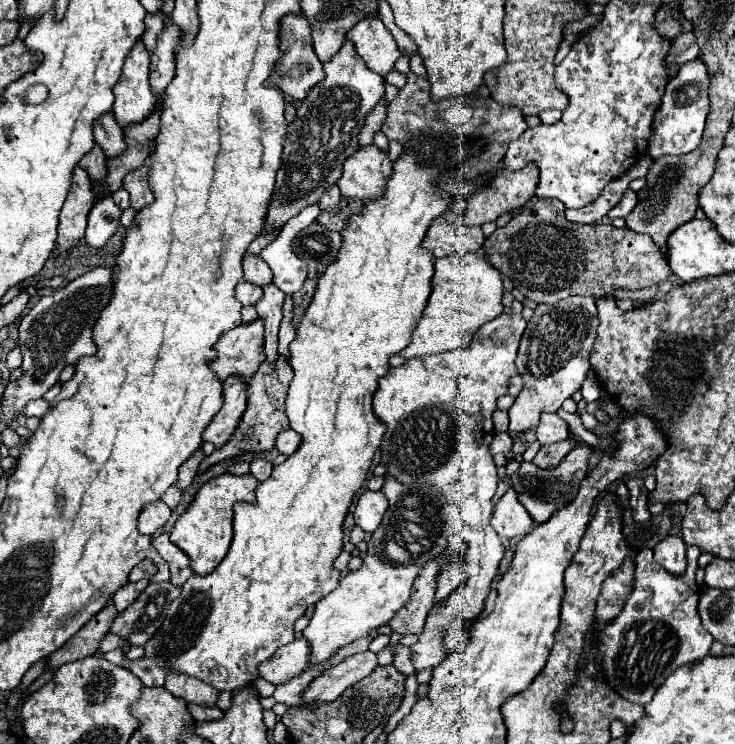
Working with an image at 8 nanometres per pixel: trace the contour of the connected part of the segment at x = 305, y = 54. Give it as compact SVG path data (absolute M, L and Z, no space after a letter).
M292 13L292 15L282 17L282 21L280 21L280 51L284 57L278 59L278 63L274 67L274 75L270 77L270 85L276 85L282 93L290 95L292 99L302 101L304 93L308 93L308 89L312 89L312 85L316 85L318 81L324 79L322 63L312 51L310 25L304 15Z

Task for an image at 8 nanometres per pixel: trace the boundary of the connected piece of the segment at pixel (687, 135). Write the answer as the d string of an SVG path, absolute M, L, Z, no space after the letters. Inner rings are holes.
M700 57L680 65L678 73L668 81L662 105L656 111L656 133L652 133L652 145L648 149L648 155L652 159L658 159L662 155L684 155L700 145L712 105L708 97L708 87L710 87L708 65Z

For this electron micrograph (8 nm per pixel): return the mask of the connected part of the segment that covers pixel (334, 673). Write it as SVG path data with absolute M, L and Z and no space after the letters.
M372 651L346 657L344 661L330 667L310 683L310 687L304 693L304 705L318 703L318 701L334 701L344 693L344 689L368 677L376 667L378 661L376 661L376 653Z

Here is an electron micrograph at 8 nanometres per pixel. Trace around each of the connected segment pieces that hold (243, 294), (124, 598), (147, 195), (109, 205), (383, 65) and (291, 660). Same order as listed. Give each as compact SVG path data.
M240 281L238 283L238 287L236 287L236 299L242 305L256 305L260 297L262 297L262 287L252 285L248 281Z
M142 579L142 581L138 581L138 583L126 583L124 587L120 587L120 589L114 593L114 605L116 605L118 613L122 613L122 611L146 589L146 585L148 585L148 581Z
M142 165L140 169L130 171L124 177L124 189L130 193L130 203L136 211L140 211L144 205L152 203L154 193L152 193L150 183L148 183L148 167Z
M106 197L104 201L100 199L88 217L88 227L86 227L86 243L94 249L102 249L108 239L118 231L122 211L116 207L112 197Z
M380 15L364 17L346 37L356 45L356 53L366 65L382 75L392 71L394 61L402 55L394 35L386 29Z
M294 639L292 643L274 651L274 655L260 663L260 675L274 683L286 683L292 677L300 675L308 663L308 643L304 639Z

